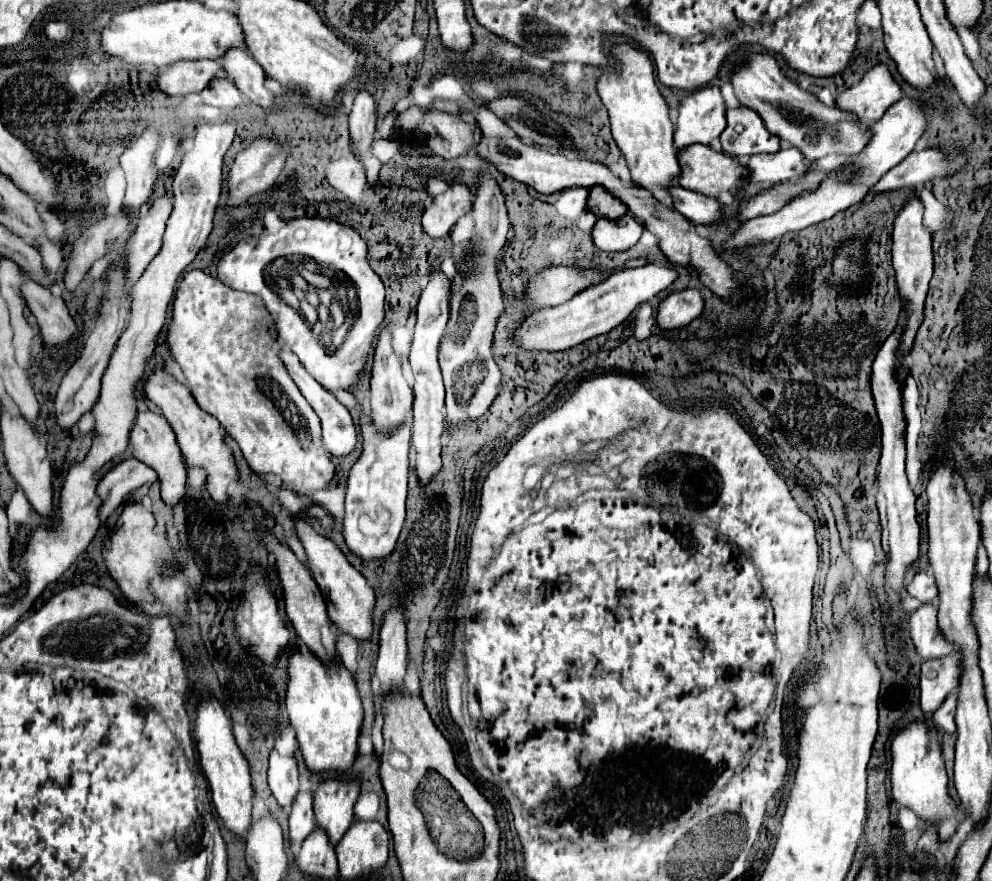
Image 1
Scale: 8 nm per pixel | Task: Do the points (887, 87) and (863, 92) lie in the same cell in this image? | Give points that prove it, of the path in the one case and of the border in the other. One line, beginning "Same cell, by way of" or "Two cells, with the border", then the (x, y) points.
Same cell, by way of (874, 87)

